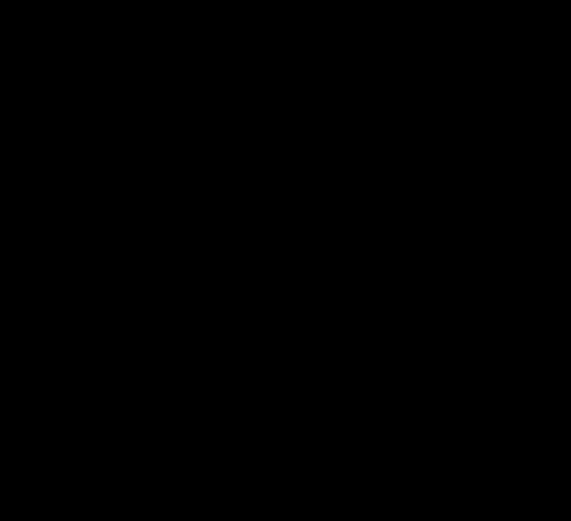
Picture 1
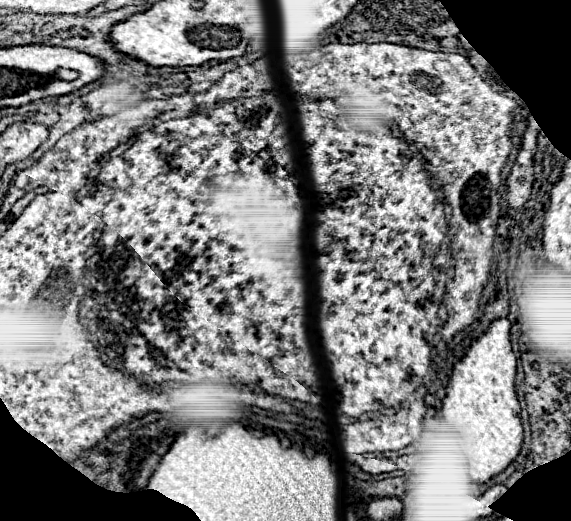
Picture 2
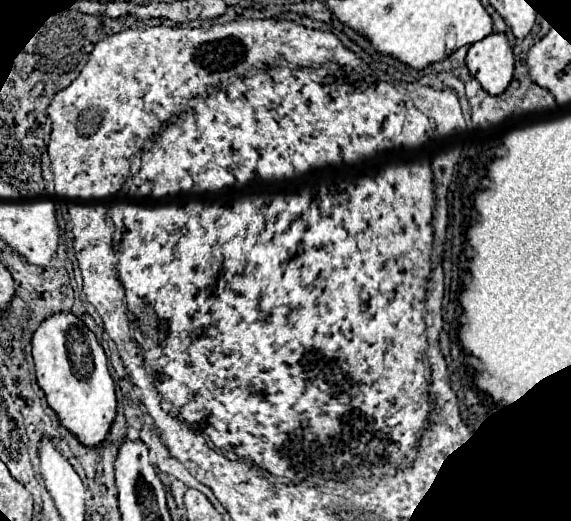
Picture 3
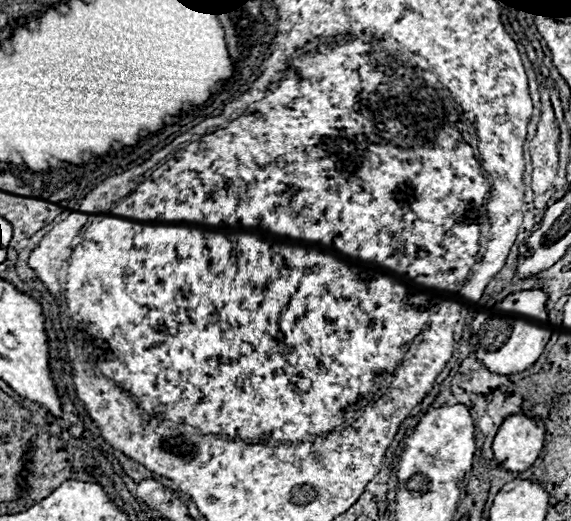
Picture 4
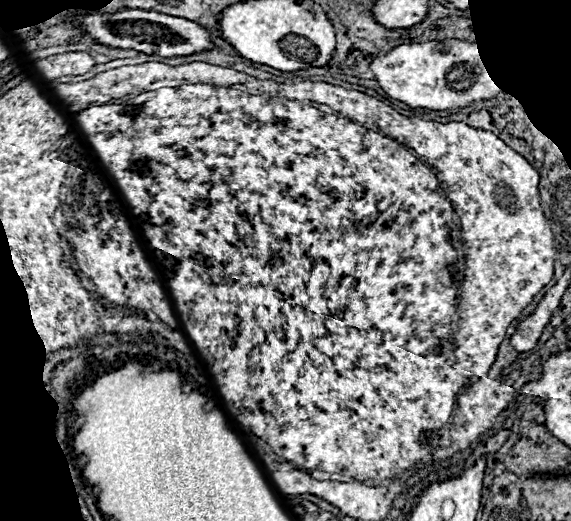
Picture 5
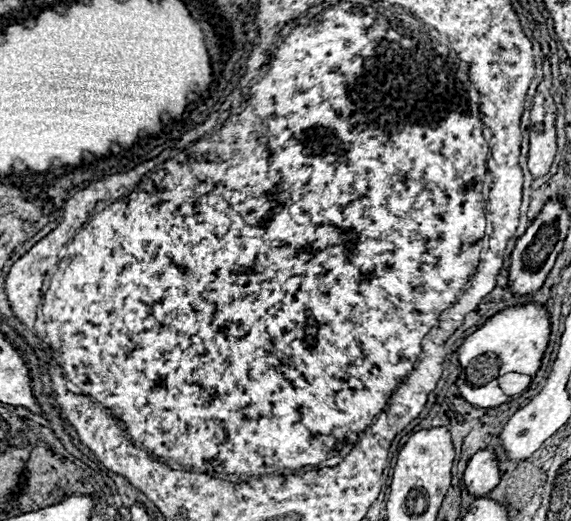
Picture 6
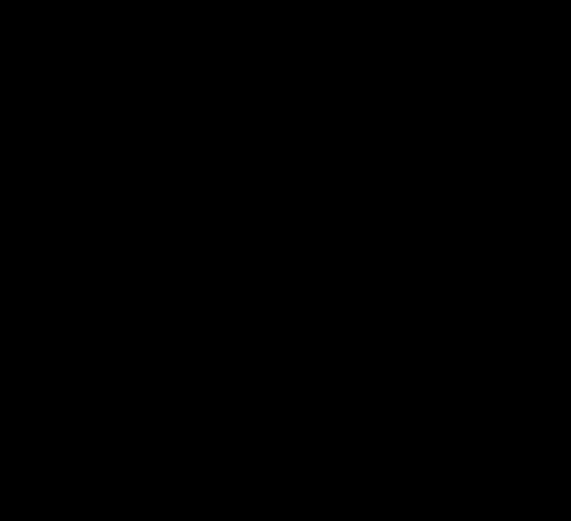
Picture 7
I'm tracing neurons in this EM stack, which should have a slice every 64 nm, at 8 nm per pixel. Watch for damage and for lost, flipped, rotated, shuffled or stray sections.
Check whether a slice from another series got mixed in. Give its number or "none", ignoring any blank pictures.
none

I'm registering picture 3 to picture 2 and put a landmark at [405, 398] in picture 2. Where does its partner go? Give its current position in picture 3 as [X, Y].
[417, 116]

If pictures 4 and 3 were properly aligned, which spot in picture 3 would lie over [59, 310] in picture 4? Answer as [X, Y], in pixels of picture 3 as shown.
[398, 74]

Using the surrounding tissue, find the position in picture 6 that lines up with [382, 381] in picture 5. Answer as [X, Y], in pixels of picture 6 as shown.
[146, 344]

